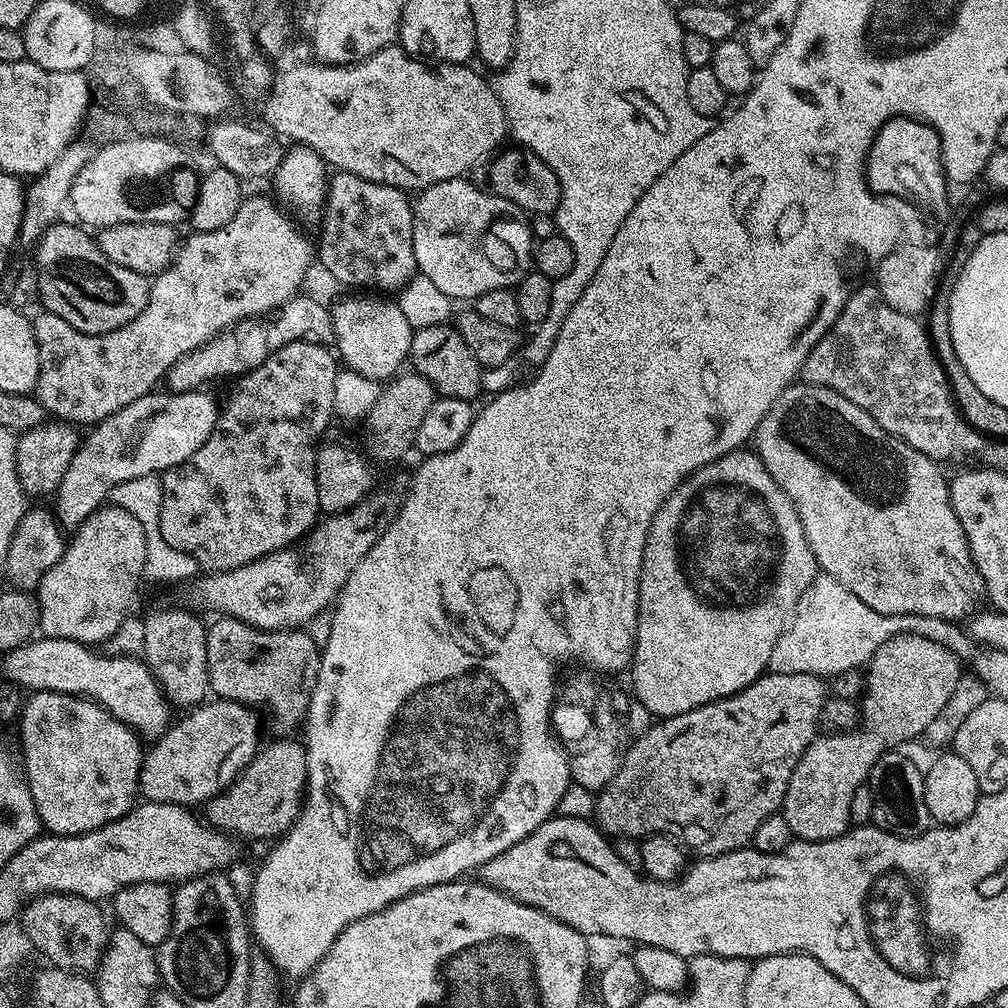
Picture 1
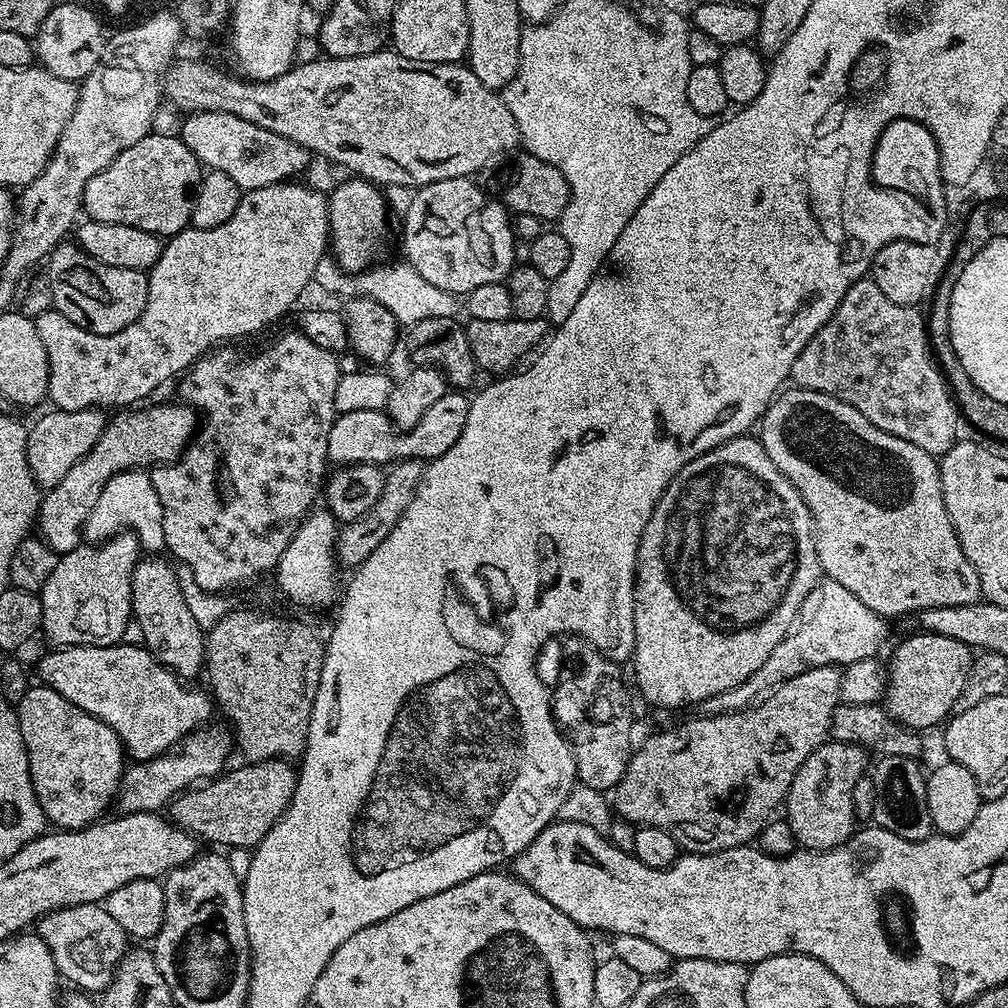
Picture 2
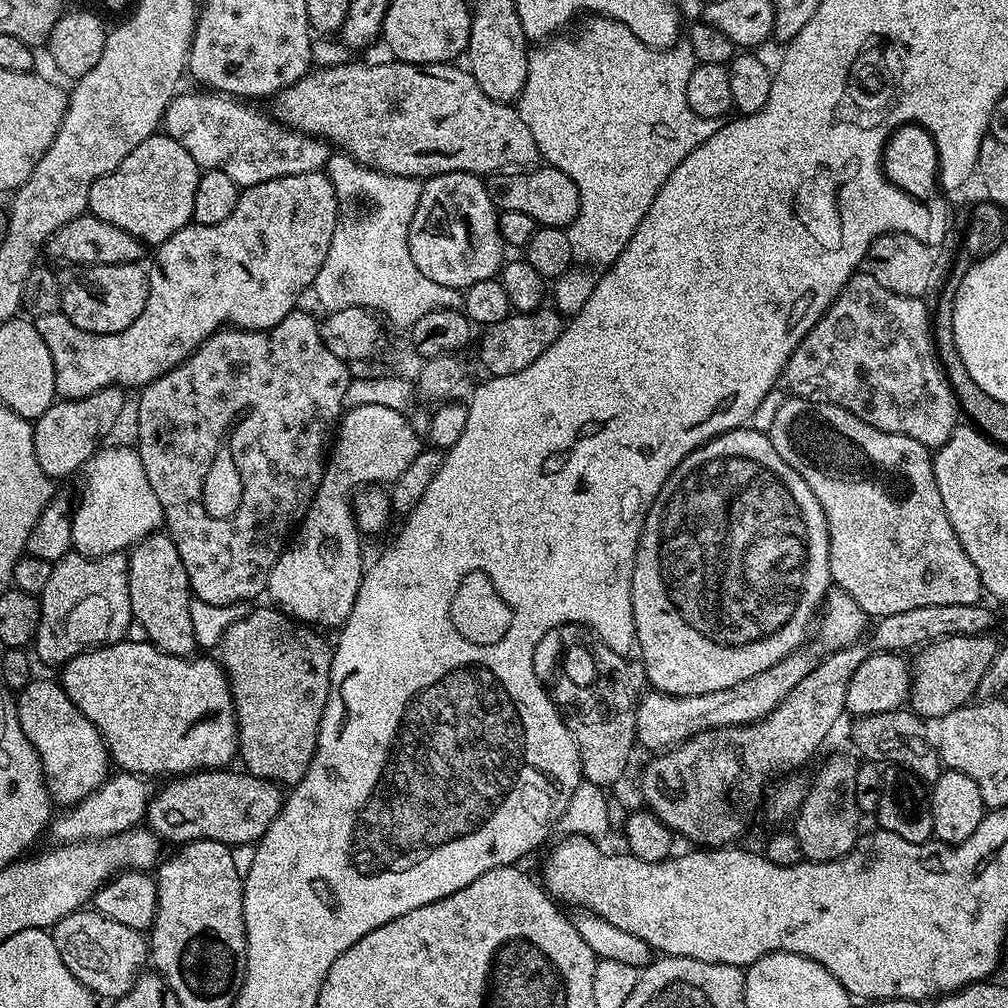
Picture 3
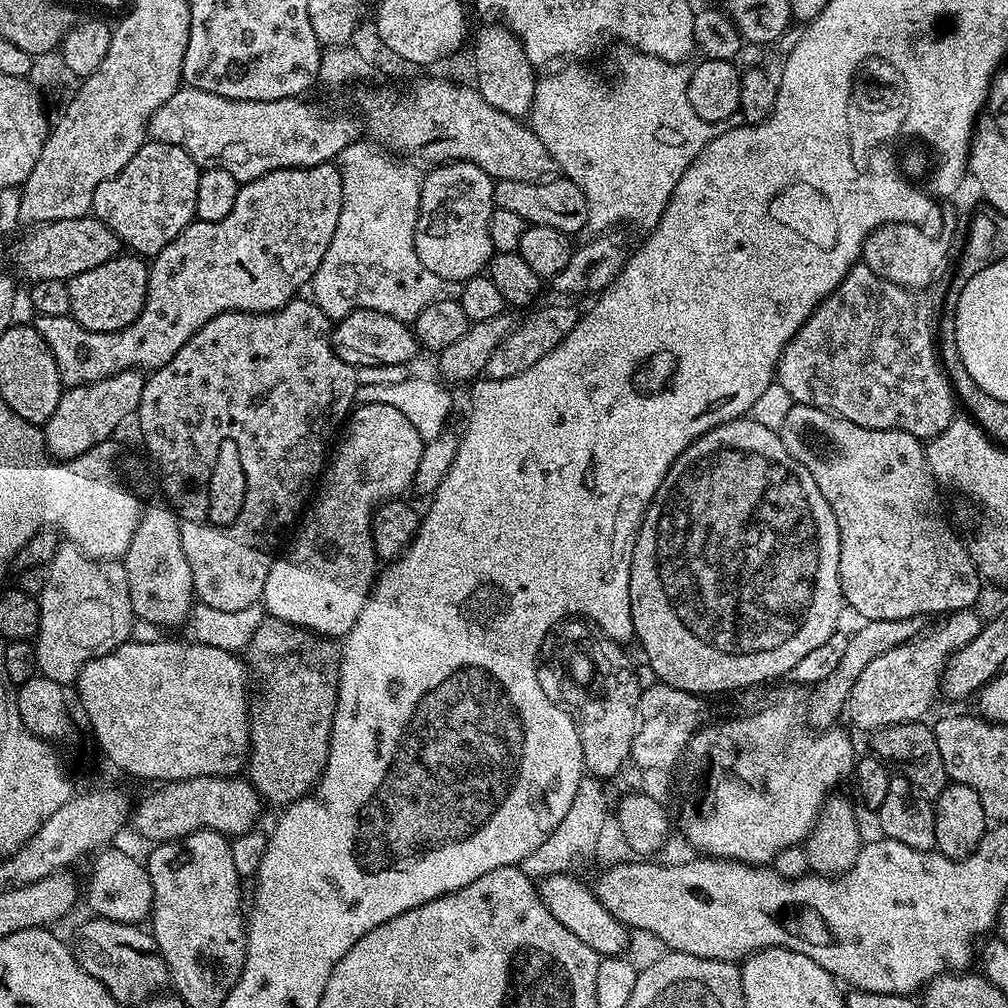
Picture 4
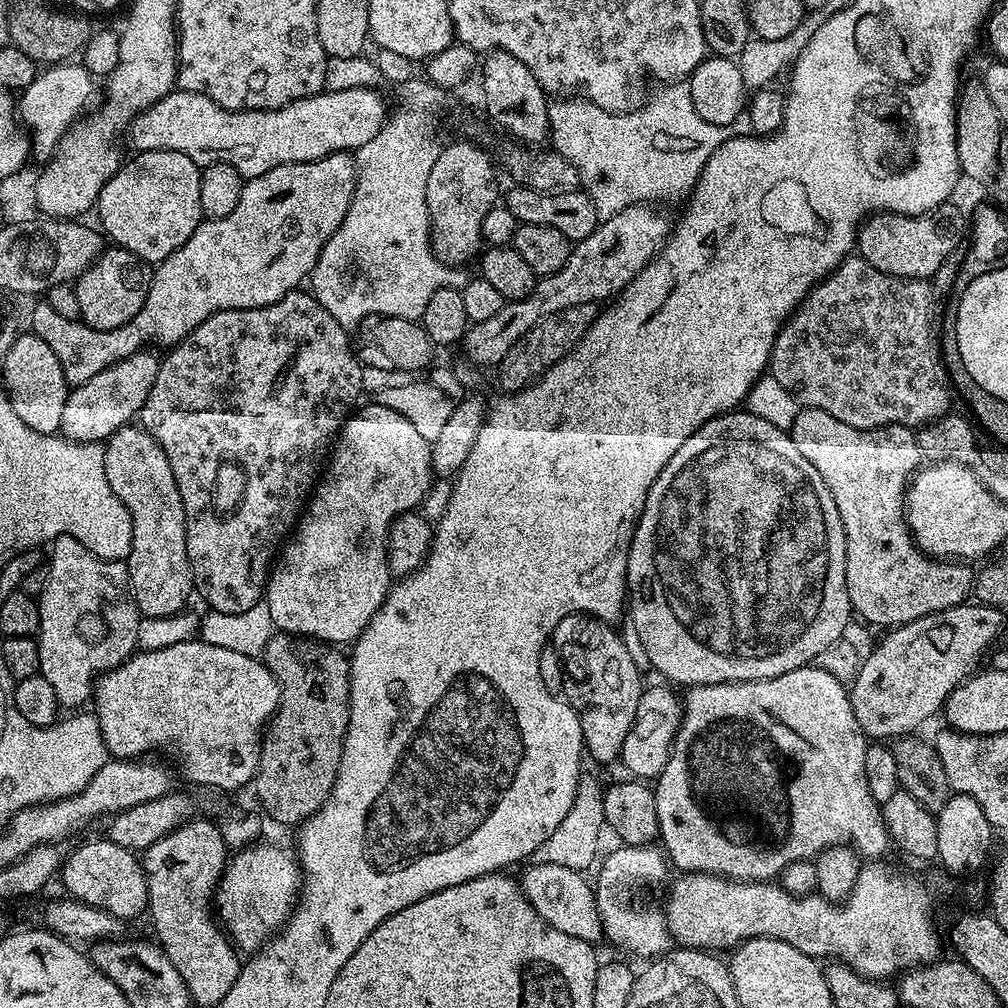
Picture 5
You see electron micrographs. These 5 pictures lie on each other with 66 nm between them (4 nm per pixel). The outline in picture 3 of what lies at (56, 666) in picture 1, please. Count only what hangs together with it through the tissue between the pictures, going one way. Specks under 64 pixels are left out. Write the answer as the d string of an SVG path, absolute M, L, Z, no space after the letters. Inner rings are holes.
M122 639L117 644L106 644L103 648L91 648L89 652L78 654L70 658L68 663L59 669L58 683L64 692L94 722L94 726L100 731L104 738L104 745L108 748L108 755L111 763L121 772L133 772L135 776L153 778L152 776L164 776L163 778L176 778L181 774L198 772L201 770L224 770L228 764L238 756L240 739L238 738L238 726L236 725L236 707L232 701L232 691L228 685L228 675L220 667L219 659L212 660L208 654L193 654L190 656L175 656L169 652L164 652L161 648L156 648L151 642L134 642L130 639Z

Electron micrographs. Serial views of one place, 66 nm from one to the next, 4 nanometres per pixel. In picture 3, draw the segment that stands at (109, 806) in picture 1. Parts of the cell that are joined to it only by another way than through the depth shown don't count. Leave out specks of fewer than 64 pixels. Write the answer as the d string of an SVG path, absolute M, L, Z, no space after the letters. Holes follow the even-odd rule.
M33 678L15 697L20 734L30 738L44 771L53 805L71 806L82 802L103 786L110 775L108 748L100 731L74 706L74 702L55 679Z

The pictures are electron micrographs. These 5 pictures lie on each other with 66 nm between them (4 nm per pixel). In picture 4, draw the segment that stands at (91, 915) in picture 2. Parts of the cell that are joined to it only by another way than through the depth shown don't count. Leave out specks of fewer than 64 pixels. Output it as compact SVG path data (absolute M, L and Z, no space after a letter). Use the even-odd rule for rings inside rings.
M97 916L91 919L86 921L77 936L70 940L72 954L80 968L106 986L108 993L119 1005L138 1006L169 985L168 967L161 958L156 940L147 929Z

